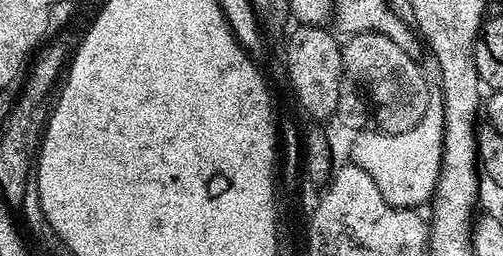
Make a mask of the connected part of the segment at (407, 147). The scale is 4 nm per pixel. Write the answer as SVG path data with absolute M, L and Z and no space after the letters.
M433 90L429 94L427 114L423 114L423 118L419 118L411 130L394 136L376 130L354 135L352 163L371 174L387 204L396 208L420 209L420 204L428 205L432 201L433 192L437 189L444 129L443 98L440 91Z

